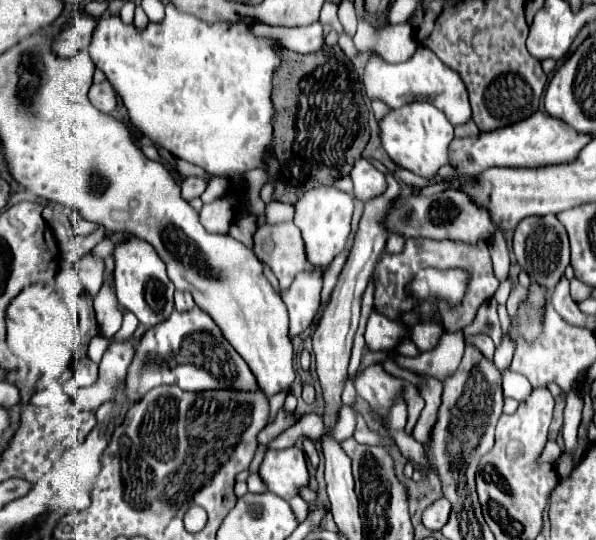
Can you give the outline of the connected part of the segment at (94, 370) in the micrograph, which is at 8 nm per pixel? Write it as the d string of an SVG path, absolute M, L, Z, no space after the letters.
M90 358L74 360L72 372L74 372L74 380L76 380L82 388L88 388L88 386L92 386L92 382L98 380L98 366L96 366Z

